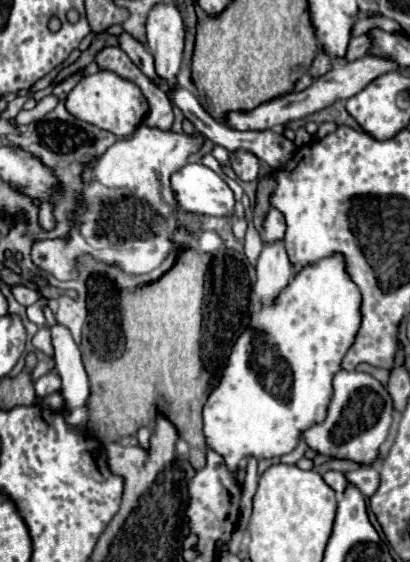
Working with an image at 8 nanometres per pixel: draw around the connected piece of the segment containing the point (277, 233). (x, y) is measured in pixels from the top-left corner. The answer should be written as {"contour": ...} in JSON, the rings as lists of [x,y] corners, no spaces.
{"contour":[[[270,208],[270,212],[264,218],[264,226],[262,226],[262,242],[264,244],[282,242],[284,240],[284,232],[286,232],[284,216],[276,208]]]}

